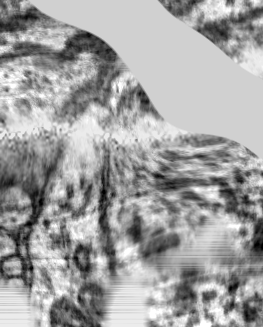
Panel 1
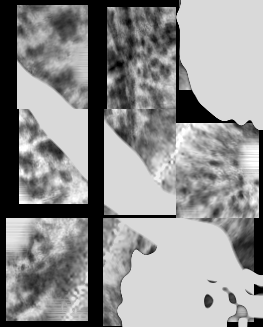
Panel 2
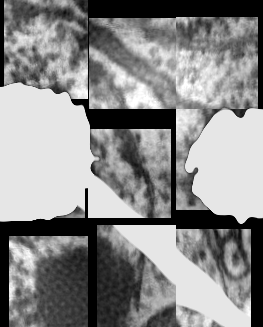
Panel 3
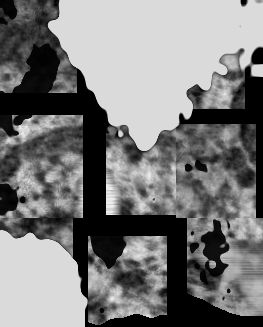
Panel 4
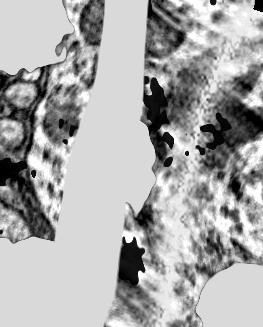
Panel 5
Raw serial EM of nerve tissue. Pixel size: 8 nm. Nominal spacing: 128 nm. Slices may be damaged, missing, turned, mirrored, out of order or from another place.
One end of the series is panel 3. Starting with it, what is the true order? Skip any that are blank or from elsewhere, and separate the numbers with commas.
3, 5, 1, 2, 4

